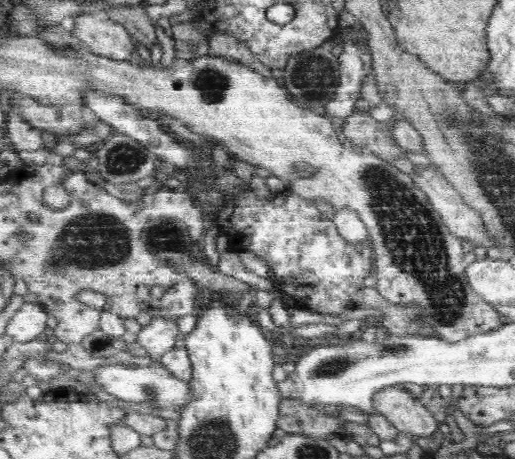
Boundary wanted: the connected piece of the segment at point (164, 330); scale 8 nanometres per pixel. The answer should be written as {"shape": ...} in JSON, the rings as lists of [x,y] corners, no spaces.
{"shape":[[[158,318],[142,327],[136,343],[148,351],[152,361],[158,362],[164,353],[175,347],[176,338],[179,336],[181,334],[175,321]]]}

